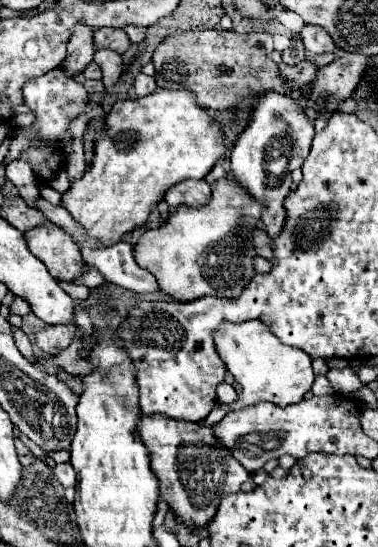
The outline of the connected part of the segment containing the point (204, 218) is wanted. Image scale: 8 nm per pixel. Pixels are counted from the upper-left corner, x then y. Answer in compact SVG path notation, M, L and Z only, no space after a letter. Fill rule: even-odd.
M223 176L213 184L213 196L205 208L175 208L175 212L167 216L159 228L149 228L141 234L141 240L133 246L133 254L137 256L137 264L141 264L141 268L153 272L159 290L177 302L199 300L201 296L229 296L229 300L235 300L245 284L249 284L255 276L253 260L257 252L251 238L257 228L265 228L261 224L261 204L257 204L257 200L249 200L249 196L233 184L233 178Z

